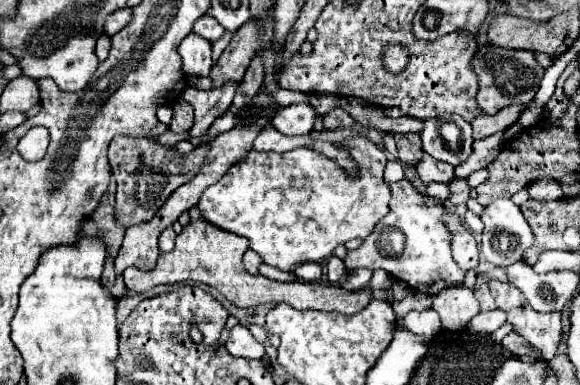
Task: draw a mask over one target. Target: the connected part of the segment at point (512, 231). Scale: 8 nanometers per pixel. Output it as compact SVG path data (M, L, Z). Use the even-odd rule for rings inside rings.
M495 199L487 207L483 207L481 221L485 223L483 229L483 243L481 243L481 253L487 261L495 263L497 267L505 267L507 263L521 261L521 253L533 243L531 229L521 213L521 209L511 201L511 199Z

